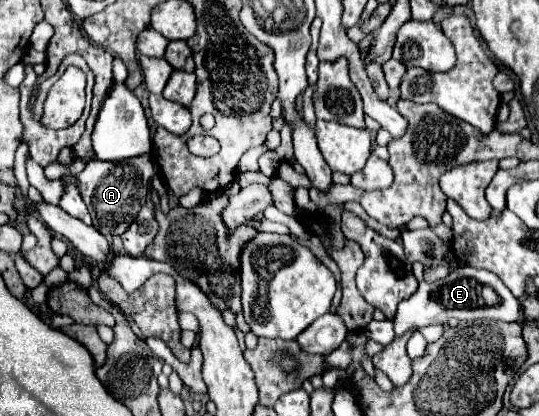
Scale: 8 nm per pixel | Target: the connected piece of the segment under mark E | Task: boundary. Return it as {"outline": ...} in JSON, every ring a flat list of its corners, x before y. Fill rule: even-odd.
{"outline":[[458,266,454,268,446,278,438,282,420,282,418,292,402,300,394,318,394,332,396,336,402,336,410,328,424,328,430,324,446,324,452,318,456,320,494,320,494,322,520,322,520,302,512,292,504,286,504,282,488,272,488,270,478,270,472,266],[492,286,500,298,498,306,488,306,486,300,482,298,482,288]]}

